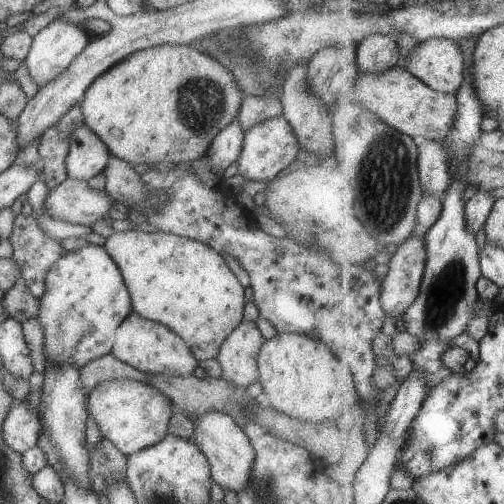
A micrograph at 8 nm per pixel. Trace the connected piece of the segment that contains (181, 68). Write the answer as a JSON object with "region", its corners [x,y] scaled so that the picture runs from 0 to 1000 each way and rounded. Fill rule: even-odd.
{"region":[[[315,87],[313,91],[300,91],[298,95],[272,99],[256,107],[256,111],[232,123],[232,127],[220,131],[214,139],[208,139],[202,147],[196,147],[185,163],[179,165],[157,208],[163,228],[163,248],[179,262],[185,262],[185,266],[208,286],[216,308],[228,310],[238,317],[248,317],[256,327],[290,325],[294,329],[308,329],[315,325],[315,321],[331,321],[343,327],[385,325],[389,315],[395,315],[407,306],[407,298],[415,292],[423,270],[429,270],[435,258],[448,254],[450,246],[458,246],[462,234],[472,230],[474,210],[478,210],[478,198],[484,196],[484,190],[478,187],[478,179],[470,179],[470,175],[474,175],[474,171],[470,171],[470,163],[462,159],[458,143],[446,139],[438,127],[427,123],[427,119],[401,101],[391,101],[379,89]]]}

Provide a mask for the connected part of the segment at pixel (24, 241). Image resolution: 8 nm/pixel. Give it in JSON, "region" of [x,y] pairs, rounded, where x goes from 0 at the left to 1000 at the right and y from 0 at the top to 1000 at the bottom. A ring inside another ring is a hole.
{"region":[[[79,401],[67,405],[65,425],[62,429],[46,429],[46,425],[34,425],[26,433],[26,448],[22,464],[16,470],[18,482],[24,490],[24,512],[34,520],[34,532],[38,532],[40,552],[48,558],[50,567],[58,581],[73,595],[85,587],[89,579],[89,544],[105,520],[111,520],[131,498],[127,480],[117,480],[97,472],[81,460],[73,440],[69,440],[69,423],[85,421],[83,405]]]}

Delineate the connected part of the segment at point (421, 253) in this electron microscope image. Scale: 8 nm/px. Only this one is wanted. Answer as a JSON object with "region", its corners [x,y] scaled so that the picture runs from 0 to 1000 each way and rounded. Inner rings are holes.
{"region":[[[835,448],[823,452],[823,458],[800,480],[778,508],[770,522],[772,544],[758,560],[756,601],[768,625],[788,631],[802,627],[804,619],[825,599],[827,587],[835,581],[835,567],[847,532],[851,500],[847,500],[847,462],[849,458]]]}

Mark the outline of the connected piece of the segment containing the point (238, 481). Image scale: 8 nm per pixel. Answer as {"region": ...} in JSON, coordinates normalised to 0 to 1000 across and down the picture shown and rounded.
{"region":[[[411,813],[407,821],[383,831],[385,881],[407,905],[417,929],[421,956],[433,960],[442,974],[478,976],[490,964],[494,933],[502,925],[502,889],[498,889],[498,859],[478,851],[460,827],[427,813]]]}

